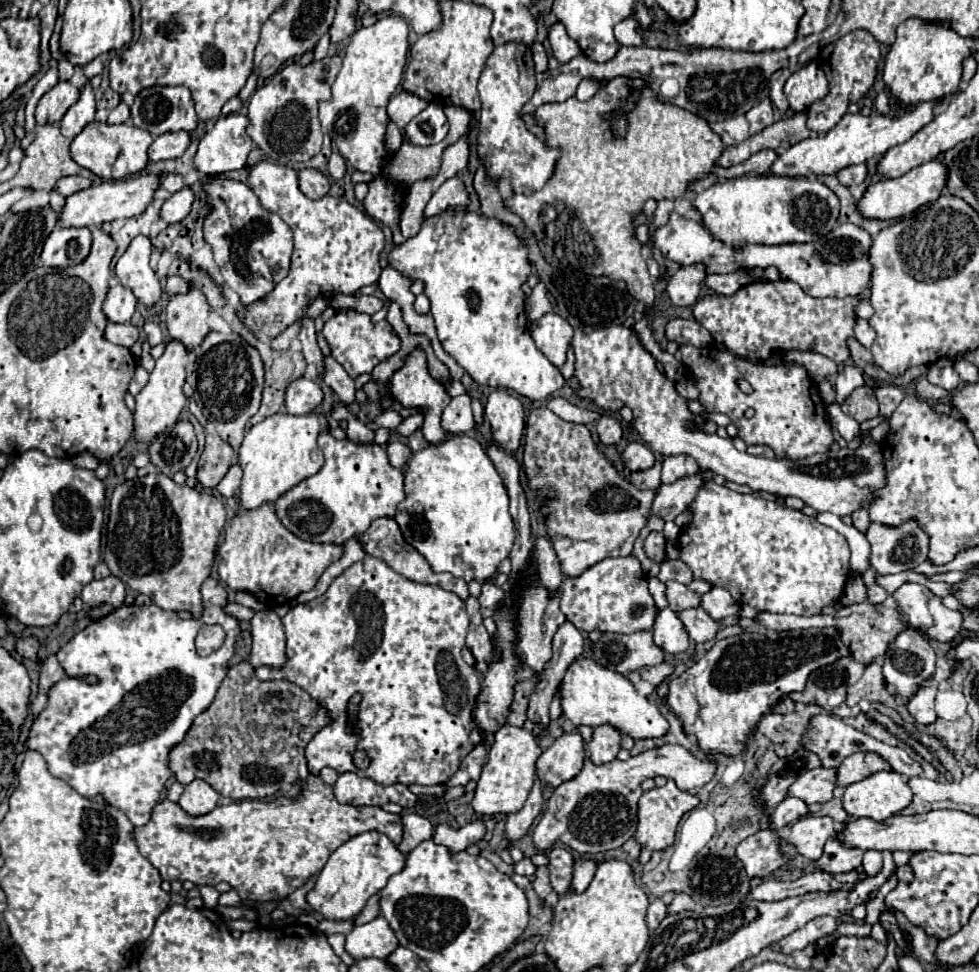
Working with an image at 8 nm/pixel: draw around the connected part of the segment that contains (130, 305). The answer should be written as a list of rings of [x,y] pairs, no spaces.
[[[118,284],[118,286],[110,288],[102,310],[110,322],[128,322],[136,312],[136,304],[138,304],[138,300],[130,292],[130,288]]]

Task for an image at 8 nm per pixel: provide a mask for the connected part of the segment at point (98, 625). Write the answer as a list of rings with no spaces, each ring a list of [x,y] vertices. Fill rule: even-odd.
[[[208,578],[208,580],[204,582],[204,616],[202,616],[200,620],[182,620],[182,618],[178,618],[176,612],[166,612],[166,610],[158,608],[156,604],[152,604],[152,606],[136,606],[136,604],[132,604],[132,606],[120,606],[120,608],[116,608],[112,614],[108,614],[108,616],[104,616],[104,618],[100,618],[100,620],[88,624],[88,626],[86,626],[82,632],[78,632],[70,642],[66,642],[66,644],[58,650],[58,654],[56,654],[60,666],[64,668],[64,672],[66,672],[68,676],[62,678],[62,680],[58,680],[58,682],[48,690],[48,704],[46,704],[46,708],[38,714],[38,718],[36,718],[34,724],[32,724],[30,738],[28,738],[28,748],[40,752],[42,758],[46,760],[46,764],[48,764],[50,774],[54,774],[56,778],[68,782],[78,794],[82,794],[82,796],[86,796],[86,798],[96,796],[96,794],[102,794],[112,806],[120,808],[120,810],[130,818],[130,822],[132,822],[134,826],[146,824],[146,822],[150,820],[150,812],[152,812],[154,804],[160,800],[160,790],[164,788],[166,780],[172,778],[172,772],[170,772],[170,768],[168,768],[168,754],[170,754],[170,750],[172,750],[174,746],[178,746],[178,744],[184,740],[184,736],[186,736],[186,732],[190,730],[194,718],[196,718],[198,714],[202,714],[202,712],[212,704],[212,700],[214,700],[214,696],[216,696],[216,690],[218,690],[220,682],[224,680],[224,676],[226,676],[226,672],[228,672],[228,660],[234,656],[234,642],[236,642],[236,636],[240,634],[240,622],[238,622],[234,616],[226,614],[226,610],[224,610],[226,604],[228,604],[228,592],[226,592],[226,588],[224,588],[218,580]],[[206,622],[216,622],[216,624],[224,626],[224,628],[226,628],[226,640],[224,640],[222,648],[214,650],[210,656],[198,656],[198,654],[196,654],[196,648],[194,648],[194,638],[196,638],[200,626],[206,624]],[[82,676],[96,676],[100,682],[98,682],[98,684],[86,684],[86,682],[80,680]]]

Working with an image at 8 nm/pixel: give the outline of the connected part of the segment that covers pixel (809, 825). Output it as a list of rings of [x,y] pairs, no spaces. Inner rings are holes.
[[[804,816],[796,824],[790,826],[790,836],[788,842],[794,844],[796,852],[810,858],[818,860],[822,856],[822,848],[828,838],[836,834],[834,822],[828,816]]]

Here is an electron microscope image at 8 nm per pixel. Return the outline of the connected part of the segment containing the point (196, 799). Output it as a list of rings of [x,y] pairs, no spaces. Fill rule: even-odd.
[[[192,780],[188,786],[184,786],[184,792],[178,800],[178,804],[190,814],[190,816],[202,816],[212,812],[218,806],[220,794],[204,780]]]

